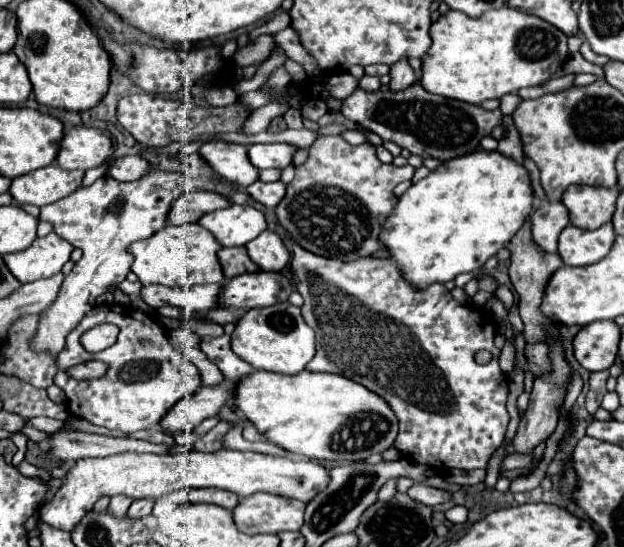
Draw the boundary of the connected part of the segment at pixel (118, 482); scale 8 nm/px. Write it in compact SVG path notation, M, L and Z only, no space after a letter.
M221 449L215 453L187 451L181 455L149 455L149 453L121 453L105 459L89 459L89 463L73 463L67 467L65 483L53 495L53 499L41 507L39 519L47 525L73 531L75 525L93 509L101 497L125 495L131 499L159 499L177 489L189 487L215 487L229 489L241 497L257 491L285 495L299 501L311 501L329 483L327 469L313 461L293 461L289 457L265 455L253 451Z

